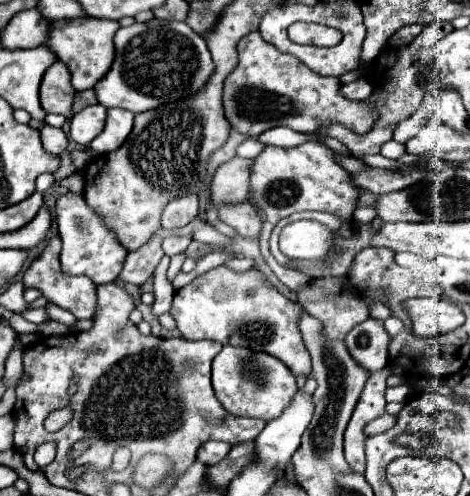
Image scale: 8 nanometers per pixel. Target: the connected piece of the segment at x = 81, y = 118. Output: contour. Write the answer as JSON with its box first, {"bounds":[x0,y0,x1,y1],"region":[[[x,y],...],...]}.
{"bounds":[71,104,107,146],"region":[[[99,104],[83,108],[79,114],[71,118],[71,138],[81,146],[89,146],[91,140],[97,134],[101,134],[105,126],[105,114],[107,114],[107,108]]]}

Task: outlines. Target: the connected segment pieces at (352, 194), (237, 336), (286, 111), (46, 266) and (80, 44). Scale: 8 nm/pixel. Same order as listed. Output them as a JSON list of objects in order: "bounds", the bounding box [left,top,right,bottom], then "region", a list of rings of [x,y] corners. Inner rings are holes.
[{"bounds":[249,142,359,292],"region":[[[305,142],[295,148],[279,148],[279,146],[265,146],[263,152],[253,160],[251,166],[251,180],[249,180],[249,202],[255,206],[261,222],[263,222],[263,232],[259,236],[261,244],[261,254],[269,268],[275,272],[275,276],[289,286],[293,292],[303,288],[305,284],[311,282],[305,274],[281,266],[269,252],[269,236],[275,224],[291,216],[293,212],[301,210],[321,210],[321,212],[331,212],[339,214],[341,218],[351,218],[355,210],[355,202],[359,198],[355,186],[347,182],[347,172],[333,160],[335,152],[329,150],[325,144],[319,142]]]},{"bounds":[169,265,311,376],"region":[[[222,265],[196,277],[191,284],[175,292],[169,314],[177,320],[179,332],[187,340],[207,338],[259,352],[265,350],[283,360],[295,376],[311,372],[311,356],[299,330],[299,320],[305,314],[305,308],[279,294],[256,268],[242,274]]]},{"bounds":[223,32,375,138],"region":[[[249,32],[247,36],[243,36],[237,50],[239,50],[239,64],[225,80],[223,110],[225,110],[225,118],[231,124],[231,128],[241,132],[243,136],[257,138],[259,134],[263,134],[265,130],[271,130],[275,126],[287,126],[297,132],[313,134],[317,130],[317,126],[323,122],[341,122],[347,128],[355,130],[357,134],[365,134],[371,130],[371,126],[375,122],[375,114],[371,112],[373,98],[361,100],[361,102],[351,102],[351,100],[343,98],[339,94],[339,78],[319,76],[319,74],[311,72],[299,58],[295,58],[291,54],[283,54],[273,44],[265,42],[259,32]]]},{"bounds":[23,236,97,320],"region":[[[57,236],[49,238],[47,248],[25,270],[25,276],[23,276],[25,278],[25,286],[41,290],[41,294],[49,302],[53,302],[53,304],[69,310],[71,314],[75,314],[75,318],[79,318],[79,320],[89,318],[91,320],[95,316],[95,312],[97,312],[97,284],[91,282],[87,276],[67,276],[67,274],[63,274],[60,264],[61,249],[62,242]]]},{"bounds":[47,18,119,90],"region":[[[73,18],[73,20],[53,20],[49,22],[47,30],[47,46],[57,60],[61,60],[69,72],[71,72],[71,86],[75,90],[87,90],[93,88],[103,74],[111,68],[115,48],[113,48],[113,36],[115,30],[119,28],[119,22],[115,20],[99,20],[99,18]]]}]

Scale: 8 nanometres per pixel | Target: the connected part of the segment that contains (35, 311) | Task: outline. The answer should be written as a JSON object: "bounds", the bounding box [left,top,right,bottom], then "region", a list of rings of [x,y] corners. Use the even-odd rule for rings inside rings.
{"bounds":[23,308,49,324],"region":[[[31,308],[31,310],[25,310],[23,316],[25,316],[29,322],[33,322],[33,324],[49,322],[49,318],[47,318],[47,310],[45,310],[45,308]]]}

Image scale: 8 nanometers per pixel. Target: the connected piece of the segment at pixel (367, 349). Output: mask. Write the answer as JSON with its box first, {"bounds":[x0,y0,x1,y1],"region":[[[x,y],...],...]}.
{"bounds":[345,318,391,374],"region":[[[367,318],[359,326],[355,326],[345,338],[345,346],[351,358],[369,374],[375,374],[387,366],[389,342],[391,336],[383,328],[383,322],[373,318]]]}

